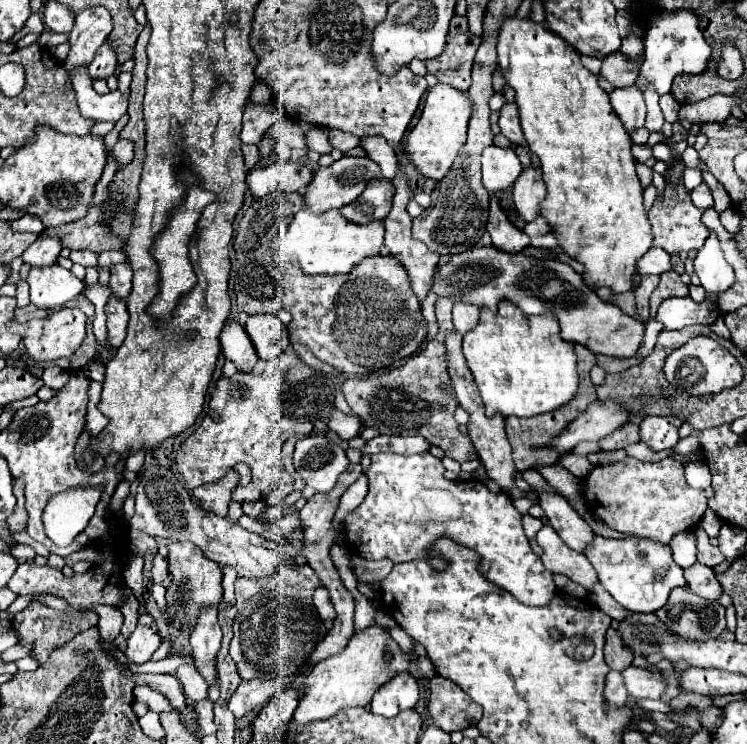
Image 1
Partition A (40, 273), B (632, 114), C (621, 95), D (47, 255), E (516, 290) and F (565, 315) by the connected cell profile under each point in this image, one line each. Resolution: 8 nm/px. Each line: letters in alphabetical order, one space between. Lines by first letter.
A
B C
D
E F

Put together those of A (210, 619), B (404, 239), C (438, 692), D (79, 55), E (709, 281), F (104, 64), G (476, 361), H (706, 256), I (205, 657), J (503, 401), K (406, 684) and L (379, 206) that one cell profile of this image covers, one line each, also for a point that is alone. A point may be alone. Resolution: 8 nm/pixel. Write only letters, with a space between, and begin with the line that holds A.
A I
B
C
D
E H
F
G J
K
L

